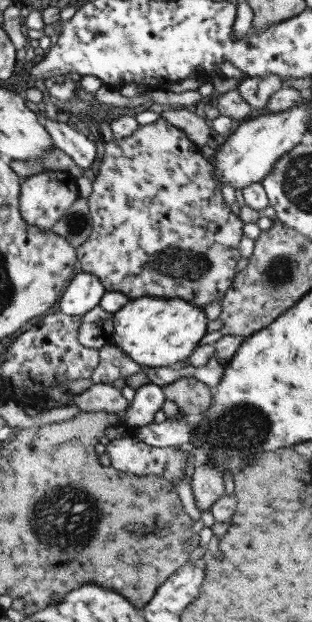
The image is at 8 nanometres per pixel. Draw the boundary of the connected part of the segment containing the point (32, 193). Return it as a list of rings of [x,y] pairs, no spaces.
[[[51,170],[30,175],[24,178],[19,188],[18,211],[28,223],[40,230],[50,230],[50,227],[60,219],[66,207],[70,207],[78,196],[77,185],[74,183],[75,177],[64,172]]]

